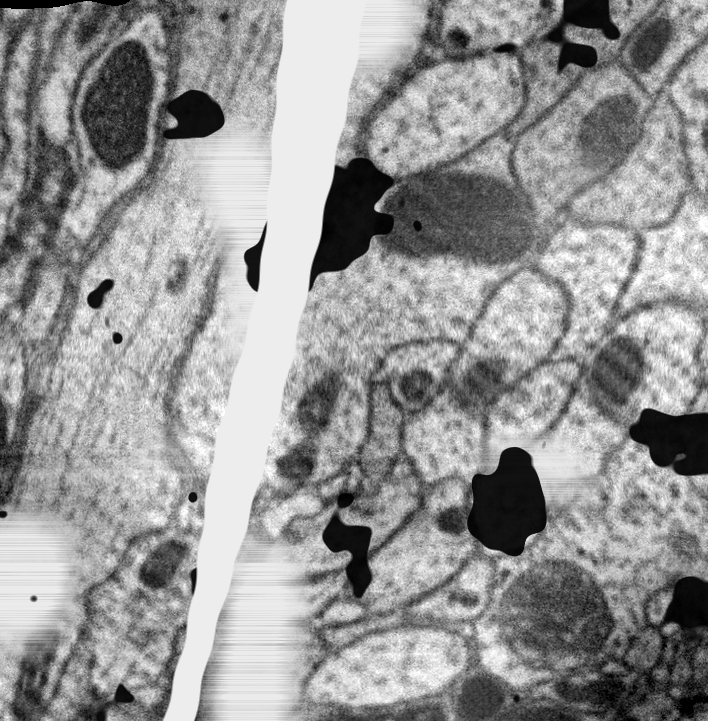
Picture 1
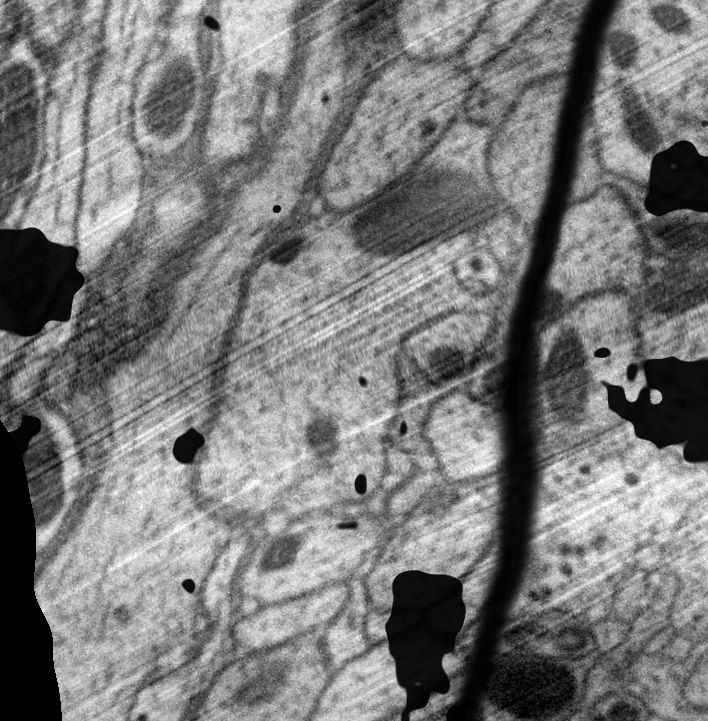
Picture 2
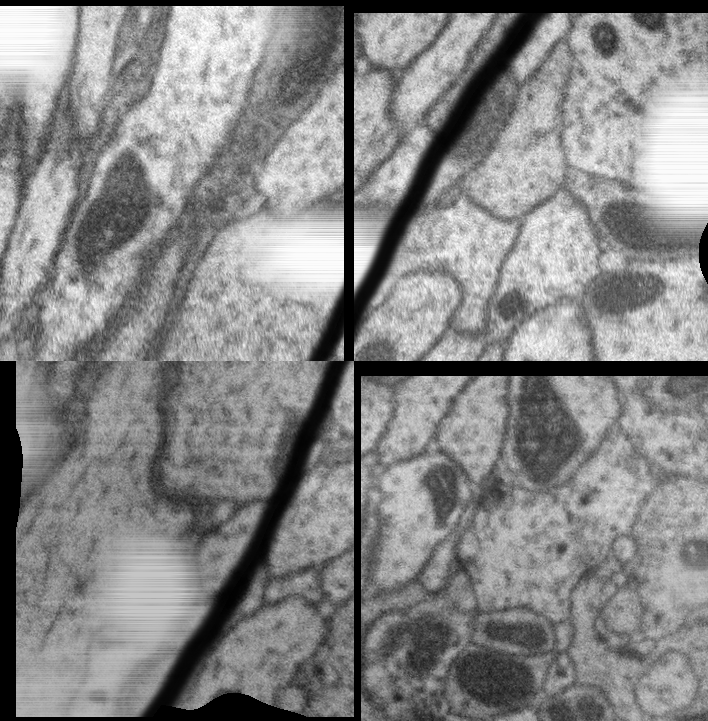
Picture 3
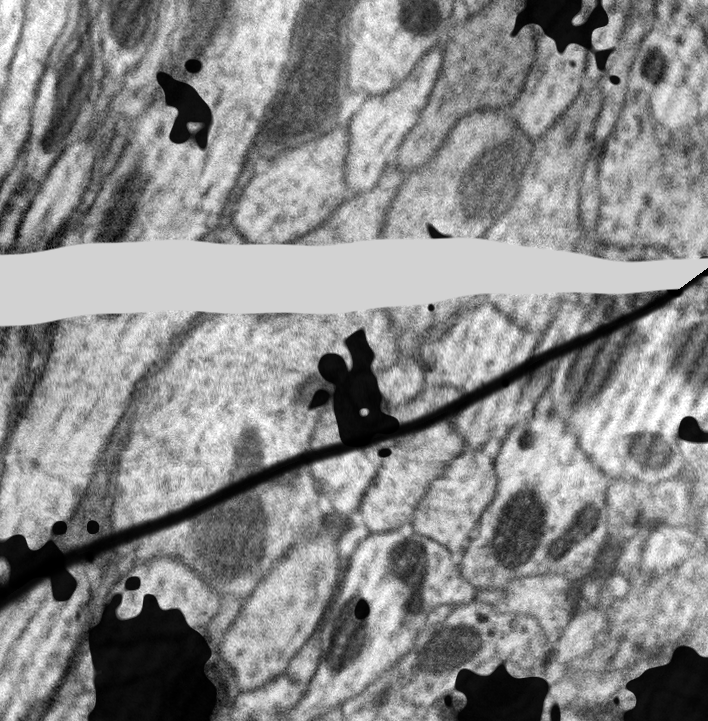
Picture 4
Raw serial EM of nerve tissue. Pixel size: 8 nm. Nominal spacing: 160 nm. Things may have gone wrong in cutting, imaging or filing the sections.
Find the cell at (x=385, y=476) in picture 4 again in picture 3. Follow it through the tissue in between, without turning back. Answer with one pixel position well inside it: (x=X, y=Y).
(x=422, y=400)

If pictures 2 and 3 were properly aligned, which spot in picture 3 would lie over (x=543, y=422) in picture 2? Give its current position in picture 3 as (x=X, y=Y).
(x=537, y=415)

